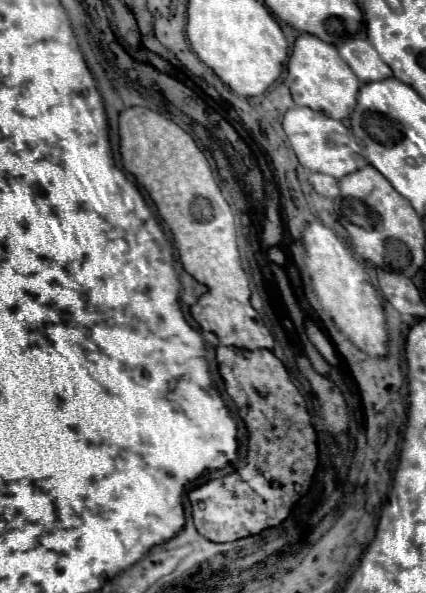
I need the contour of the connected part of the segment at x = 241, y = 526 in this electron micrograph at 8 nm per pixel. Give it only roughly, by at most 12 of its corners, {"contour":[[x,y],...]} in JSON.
{"contour":[[238,470],[190,494],[194,524],[232,542],[278,524]]}

